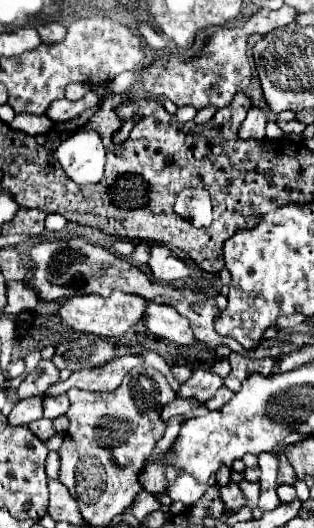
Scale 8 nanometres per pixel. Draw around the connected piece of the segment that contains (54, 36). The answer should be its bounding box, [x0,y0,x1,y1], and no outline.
[37,22,67,42]

